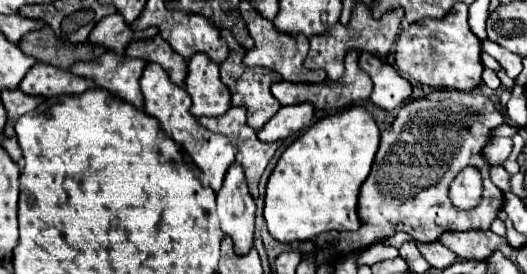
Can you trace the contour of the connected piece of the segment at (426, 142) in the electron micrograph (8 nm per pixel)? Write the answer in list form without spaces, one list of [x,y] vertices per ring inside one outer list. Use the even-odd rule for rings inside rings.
[[[436,90],[424,98],[408,100],[402,104],[398,118],[390,128],[382,132],[380,148],[376,152],[372,170],[362,184],[358,194],[358,218],[362,218],[362,226],[358,232],[340,232],[332,246],[332,258],[344,258],[346,254],[354,254],[366,250],[378,240],[388,240],[396,232],[406,232],[414,242],[436,242],[448,230],[488,230],[498,210],[504,206],[504,194],[498,190],[490,176],[490,164],[482,156],[482,148],[490,140],[490,132],[504,122],[504,116],[496,110],[496,106],[476,92],[458,92],[458,90]],[[466,166],[474,166],[482,174],[482,200],[472,210],[460,210],[448,198],[448,188],[460,170]],[[458,224],[480,224],[482,228],[458,228]]]

